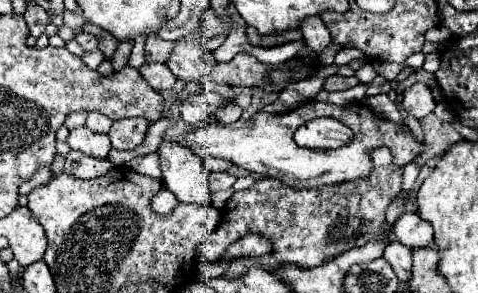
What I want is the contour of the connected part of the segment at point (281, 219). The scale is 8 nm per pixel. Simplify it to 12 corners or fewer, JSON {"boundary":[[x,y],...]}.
{"boundary":[[385,147],[361,181],[295,191],[273,177],[229,199],[197,247],[217,263],[257,231],[303,269],[323,247],[387,239],[403,169]]}

